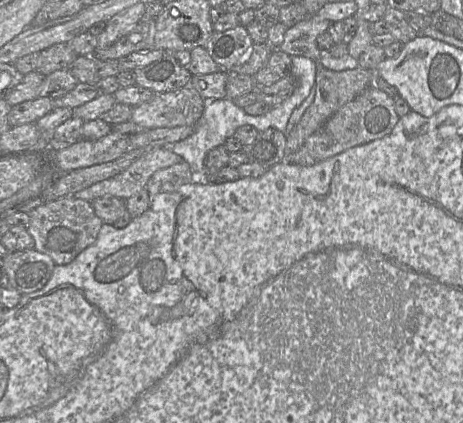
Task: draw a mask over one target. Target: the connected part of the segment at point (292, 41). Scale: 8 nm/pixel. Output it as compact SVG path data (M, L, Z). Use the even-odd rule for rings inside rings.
M308 16L287 29L280 48L290 56L303 56L320 60L317 37L328 30L331 21Z

